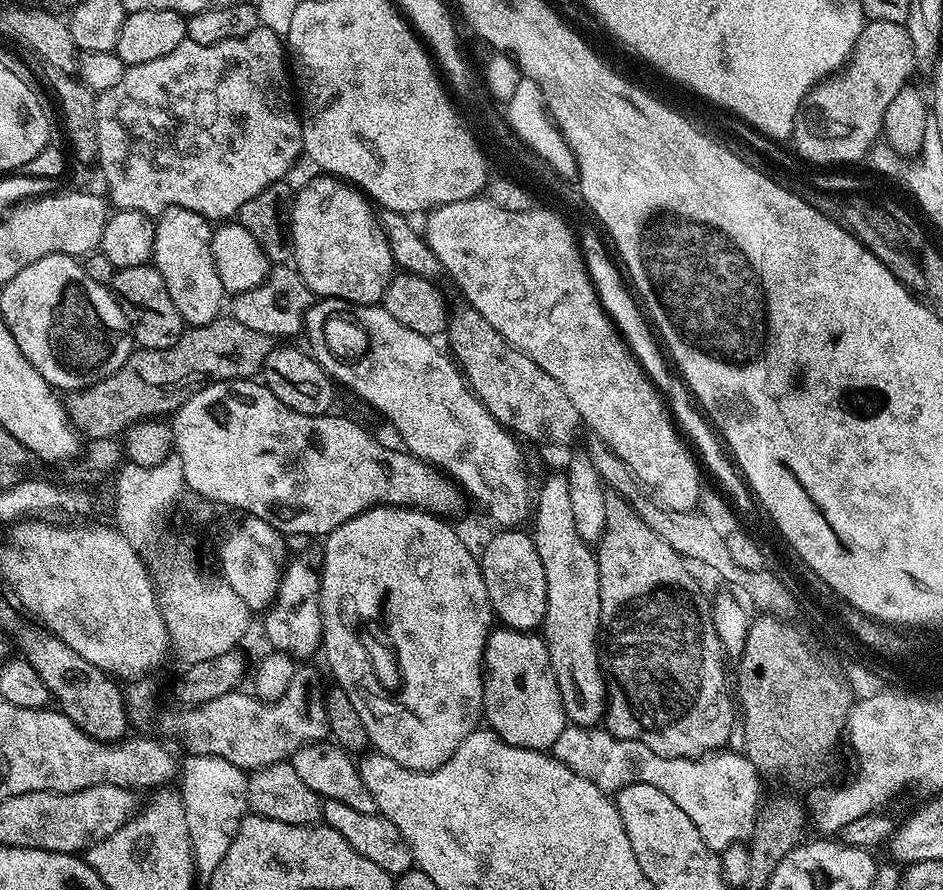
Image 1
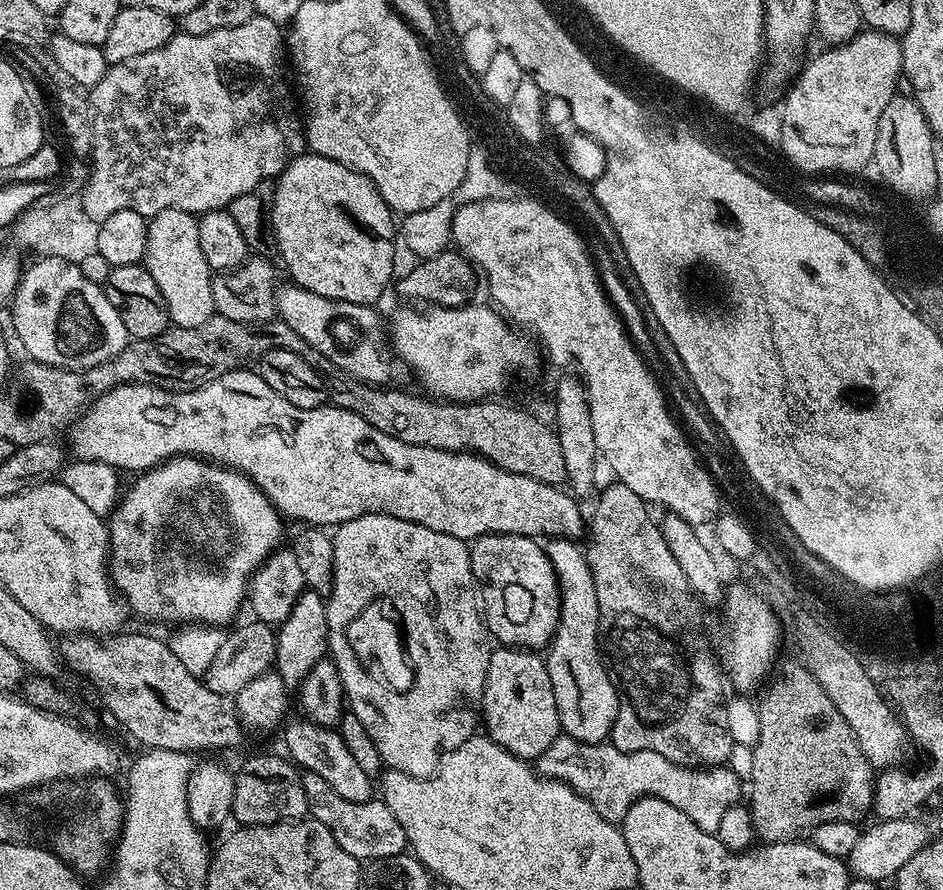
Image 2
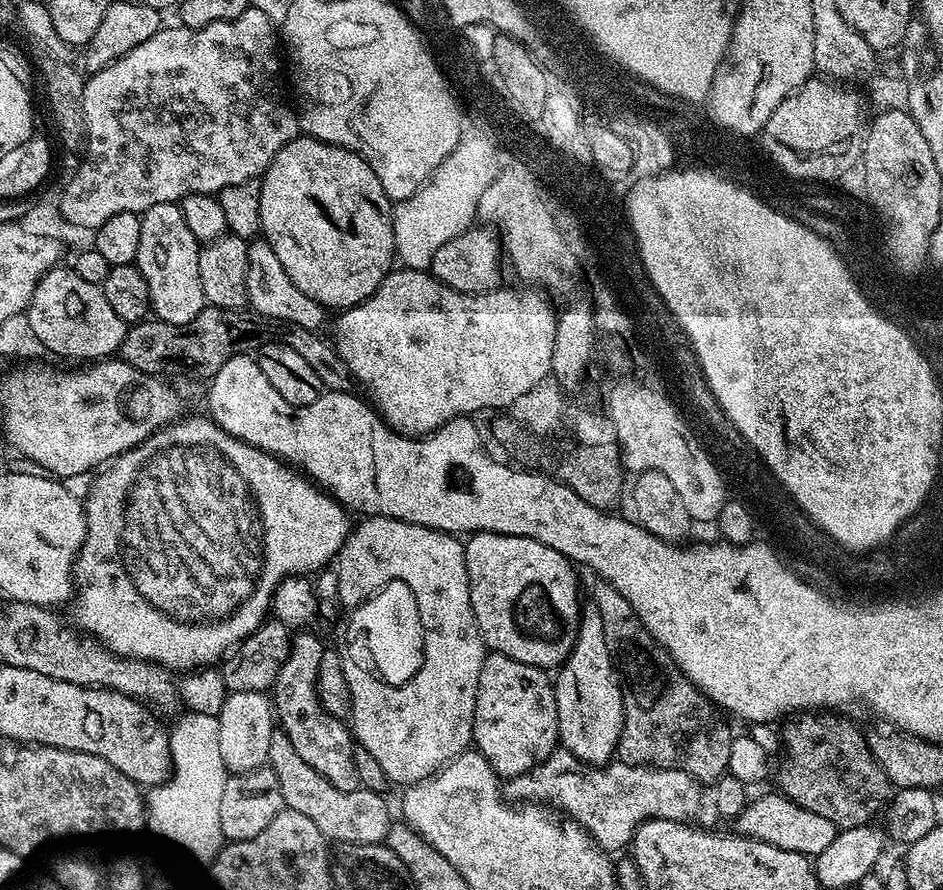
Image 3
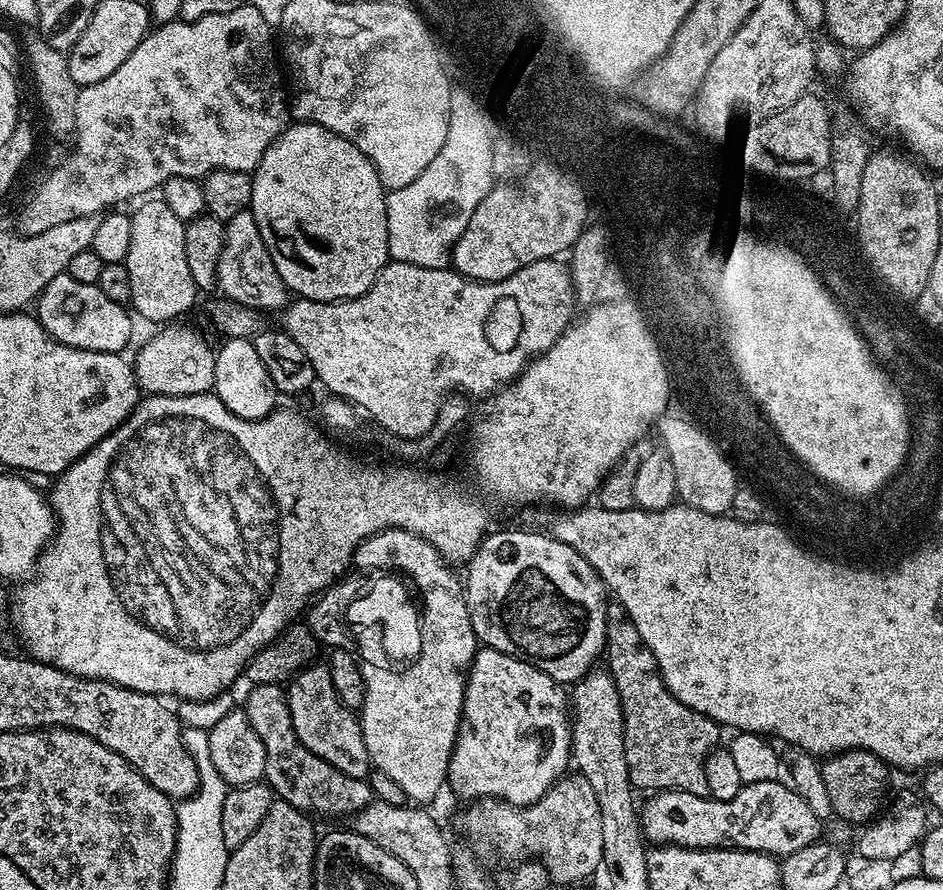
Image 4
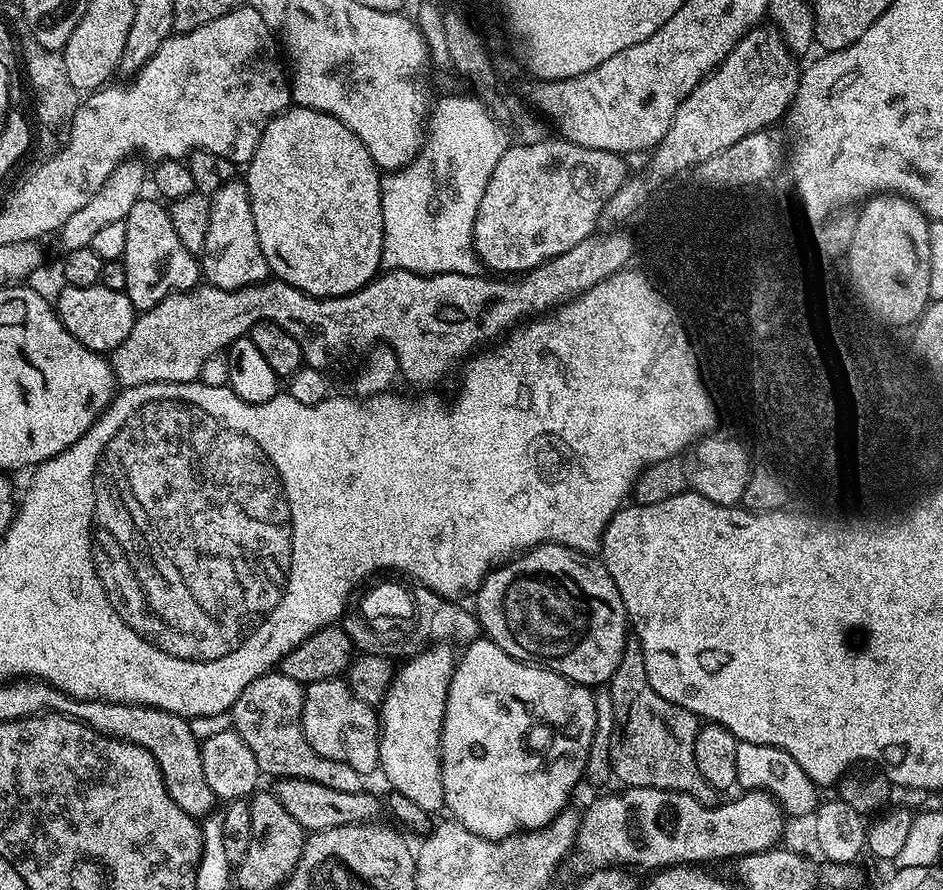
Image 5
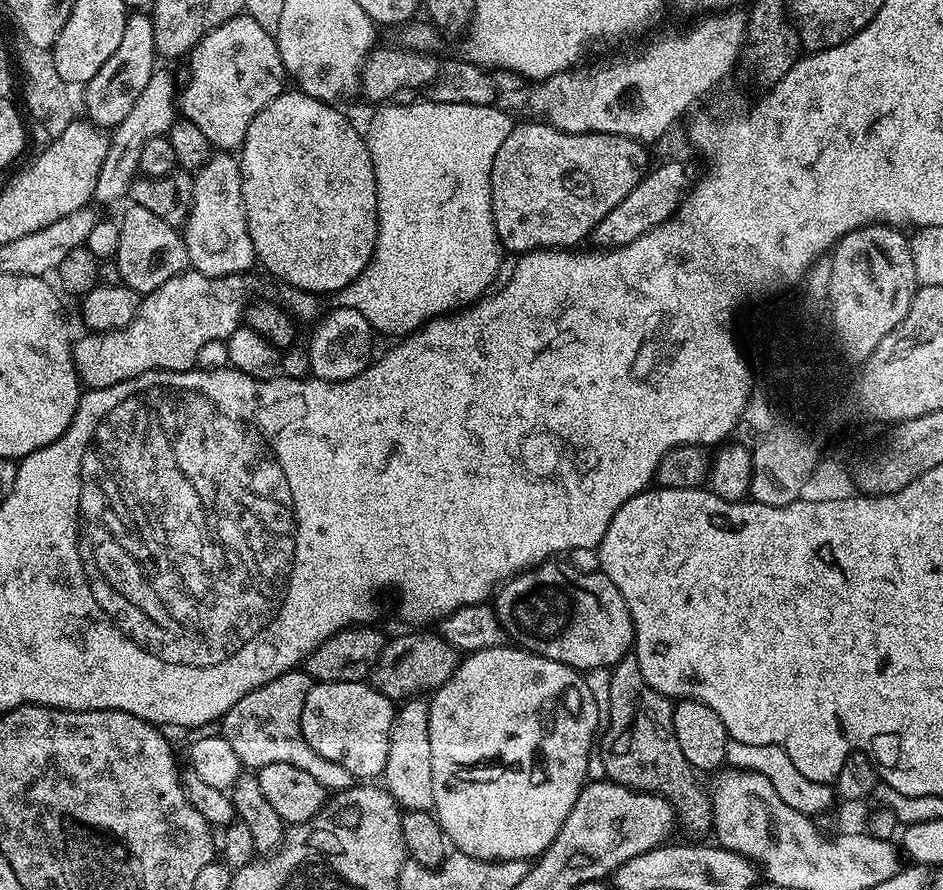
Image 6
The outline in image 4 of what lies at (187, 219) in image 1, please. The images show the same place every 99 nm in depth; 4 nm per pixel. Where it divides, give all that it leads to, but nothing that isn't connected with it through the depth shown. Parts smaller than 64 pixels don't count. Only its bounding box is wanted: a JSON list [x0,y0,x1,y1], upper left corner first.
[123,198,198,326]

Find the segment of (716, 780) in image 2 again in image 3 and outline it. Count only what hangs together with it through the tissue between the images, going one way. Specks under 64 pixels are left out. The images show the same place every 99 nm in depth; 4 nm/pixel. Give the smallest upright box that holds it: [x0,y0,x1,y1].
[518,747,703,854]

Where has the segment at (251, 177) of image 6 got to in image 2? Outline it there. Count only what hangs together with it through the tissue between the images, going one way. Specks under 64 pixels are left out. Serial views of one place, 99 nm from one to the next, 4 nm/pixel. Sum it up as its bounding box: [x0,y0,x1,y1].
[271,150,398,306]

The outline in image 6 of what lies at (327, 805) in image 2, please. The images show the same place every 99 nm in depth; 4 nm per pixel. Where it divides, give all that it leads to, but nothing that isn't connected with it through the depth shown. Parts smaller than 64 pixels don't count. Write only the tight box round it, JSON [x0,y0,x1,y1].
[222,670,354,794]

